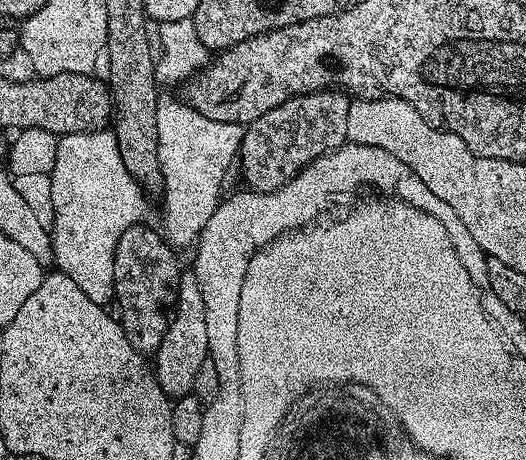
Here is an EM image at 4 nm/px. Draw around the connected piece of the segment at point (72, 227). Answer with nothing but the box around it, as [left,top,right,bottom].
[50,130,148,305]

